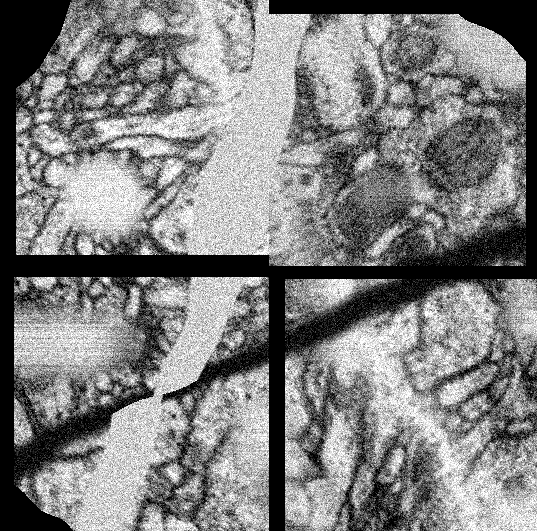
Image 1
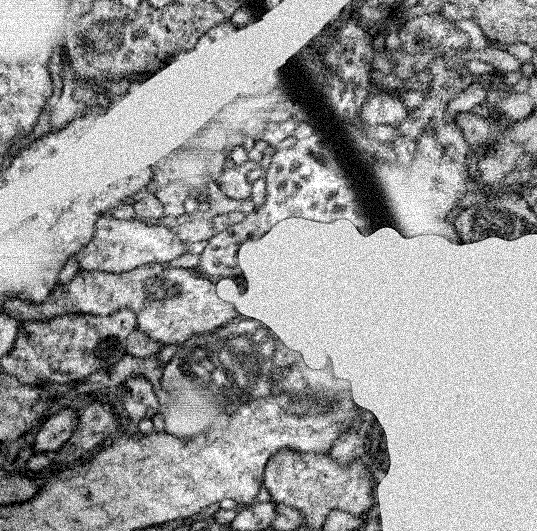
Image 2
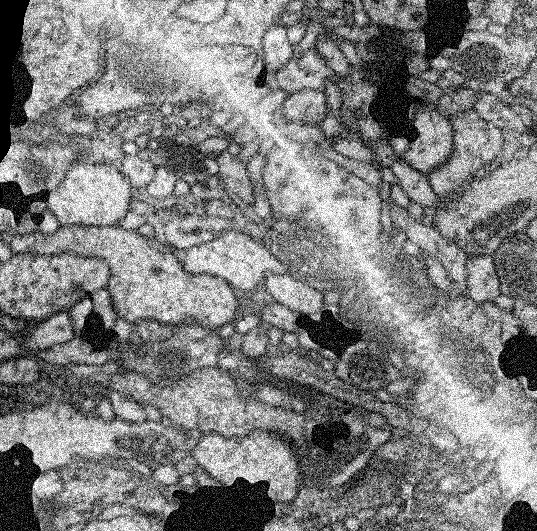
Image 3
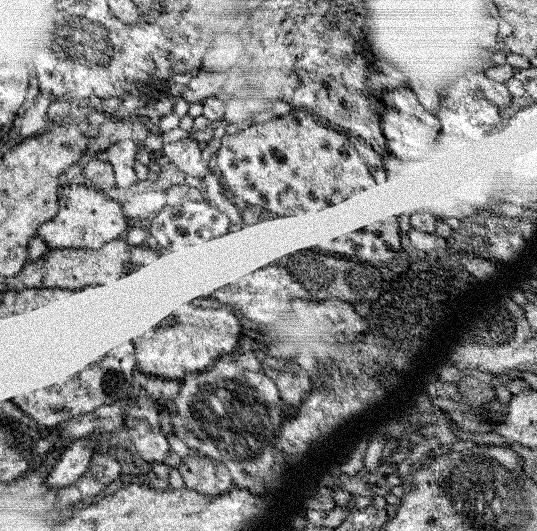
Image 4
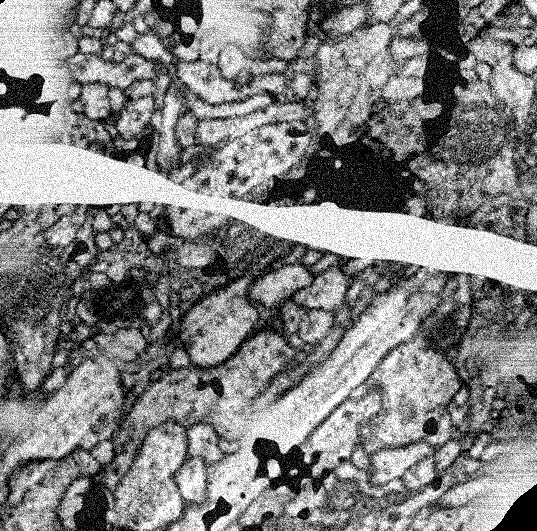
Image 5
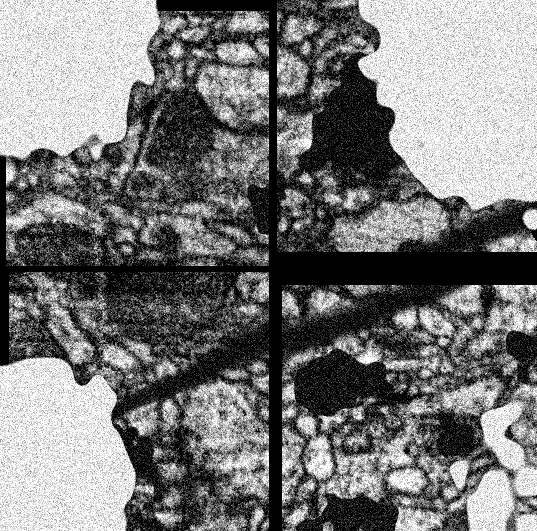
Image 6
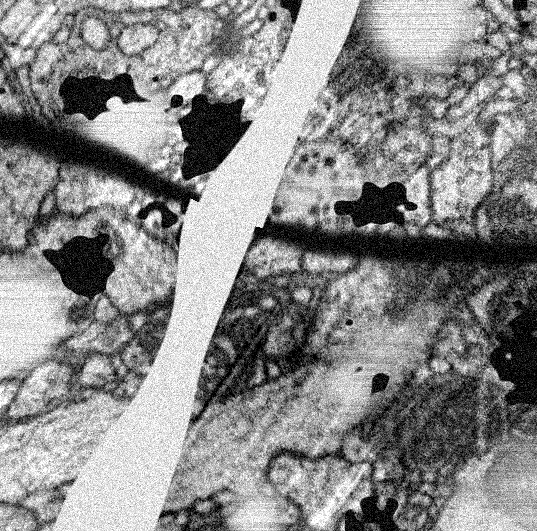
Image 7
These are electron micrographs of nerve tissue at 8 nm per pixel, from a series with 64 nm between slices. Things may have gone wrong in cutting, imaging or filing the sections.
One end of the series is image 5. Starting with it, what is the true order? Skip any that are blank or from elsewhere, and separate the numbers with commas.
5, 1, 3, 6, 4, 2, 7

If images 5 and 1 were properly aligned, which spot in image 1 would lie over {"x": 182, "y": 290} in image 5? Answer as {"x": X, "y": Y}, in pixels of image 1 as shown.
{"x": 230, "y": 340}

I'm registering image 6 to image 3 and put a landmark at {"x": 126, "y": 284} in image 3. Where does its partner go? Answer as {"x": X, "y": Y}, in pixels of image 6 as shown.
{"x": 432, "y": 226}

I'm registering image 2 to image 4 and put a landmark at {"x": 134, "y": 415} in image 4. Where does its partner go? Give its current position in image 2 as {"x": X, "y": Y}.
{"x": 126, "y": 376}

